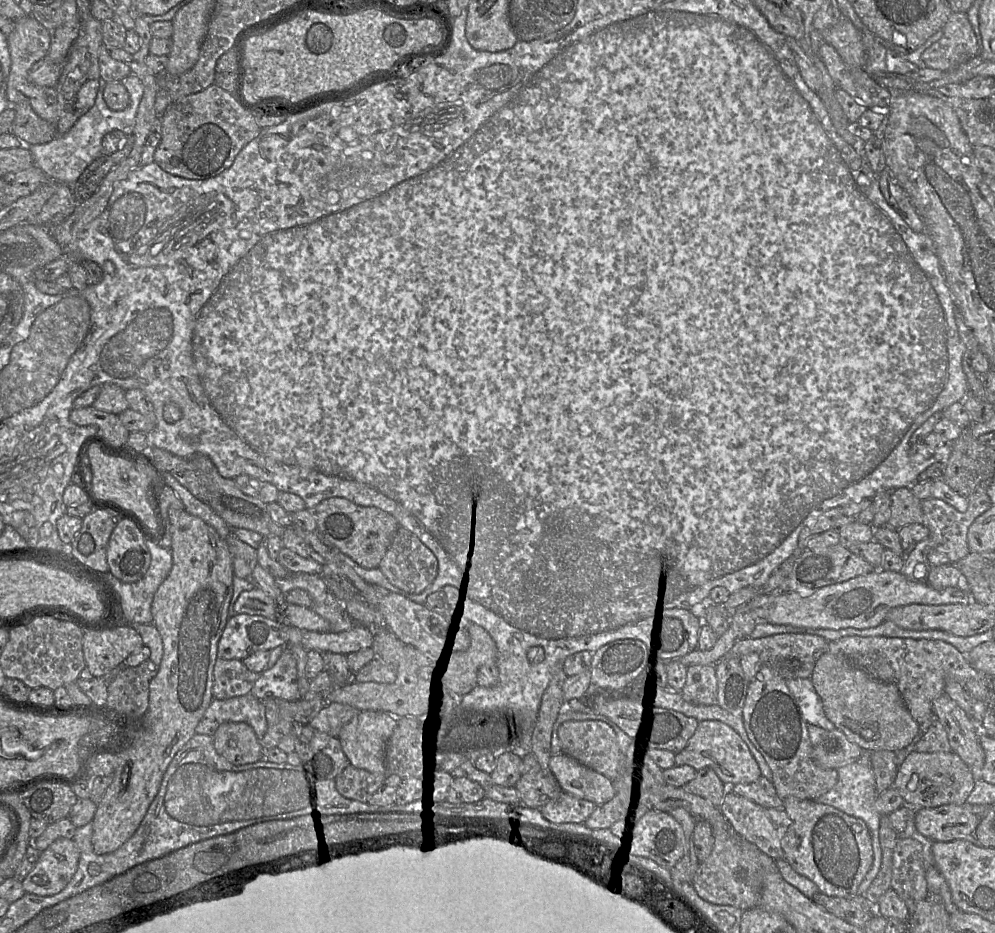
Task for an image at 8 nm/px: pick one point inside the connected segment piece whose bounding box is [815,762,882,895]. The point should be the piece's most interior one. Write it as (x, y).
(855, 794)

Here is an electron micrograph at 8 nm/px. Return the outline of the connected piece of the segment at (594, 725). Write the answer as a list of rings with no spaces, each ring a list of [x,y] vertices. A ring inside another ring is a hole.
[[[602,720],[567,721],[557,730],[561,752],[580,764],[616,780],[620,769],[620,746],[613,734],[614,729]]]

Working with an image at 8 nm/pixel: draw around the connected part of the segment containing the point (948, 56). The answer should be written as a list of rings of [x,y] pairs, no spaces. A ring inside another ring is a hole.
[[[951,12],[942,37],[922,54],[924,67],[948,72],[978,56],[978,44],[967,13]]]

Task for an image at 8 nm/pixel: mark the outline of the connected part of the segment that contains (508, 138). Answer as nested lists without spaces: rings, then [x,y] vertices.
[[[647,17],[647,18],[644,18],[644,19],[641,19],[641,20],[638,20],[638,21],[634,21],[634,22],[631,22],[631,23],[629,23],[629,24],[625,24],[625,25],[621,25],[621,26],[619,26],[619,27],[617,27],[617,28],[610,28],[610,29],[608,29],[608,30],[605,30],[605,31],[603,31],[603,32],[600,32],[600,33],[598,33],[598,34],[596,34],[596,35],[594,35],[594,36],[593,36],[593,37],[591,37],[591,38],[589,38],[589,39],[587,39],[587,40],[584,40],[584,41],[582,41],[582,42],[580,42],[580,43],[578,43],[578,44],[576,44],[576,45],[575,45],[575,46],[574,46],[574,47],[572,47],[572,48],[571,48],[571,49],[569,49],[569,50],[568,50],[568,51],[566,51],[566,52],[565,52],[565,53],[563,53],[563,54],[562,54],[562,55],[560,55],[560,56],[559,56],[559,57],[558,57],[558,58],[556,58],[556,59],[555,59],[555,60],[554,60],[554,61],[553,61],[553,62],[552,62],[552,63],[550,63],[550,64],[549,64],[549,65],[548,65],[548,66],[547,66],[547,67],[546,67],[546,68],[545,68],[545,69],[544,69],[544,70],[543,70],[543,71],[542,71],[542,72],[541,72],[541,73],[540,73],[540,74],[539,74],[539,75],[538,75],[538,76],[537,76],[537,77],[535,77],[535,79],[534,79],[534,80],[533,80],[533,81],[532,81],[532,82],[531,82],[531,83],[530,83],[530,84],[529,84],[529,85],[528,85],[528,87],[527,87],[527,88],[526,88],[526,89],[525,89],[525,90],[524,90],[524,91],[523,91],[523,92],[522,92],[522,93],[521,93],[521,94],[520,94],[520,95],[519,95],[519,96],[518,96],[518,97],[517,97],[517,98],[516,98],[516,99],[515,99],[515,100],[514,100],[514,101],[513,101],[513,102],[512,102],[512,103],[511,103],[511,104],[510,104],[510,105],[509,105],[509,106],[508,106],[508,108],[505,108],[505,109],[504,109],[504,110],[503,110],[503,111],[501,111],[501,112],[499,112],[499,113],[498,113],[498,114],[497,114],[497,115],[496,115],[496,117],[495,117],[495,118],[494,118],[494,119],[493,119],[493,122],[491,122],[491,123],[490,123],[490,124],[489,124],[489,125],[488,125],[488,126],[487,126],[487,127],[486,127],[486,128],[485,128],[485,130],[483,130],[483,131],[482,131],[482,133],[481,133],[481,134],[479,134],[479,135],[478,135],[478,136],[477,136],[477,137],[476,137],[476,138],[475,138],[475,139],[474,139],[474,140],[473,140],[473,141],[472,141],[472,142],[471,142],[471,143],[469,143],[469,144],[468,144],[468,145],[467,145],[467,146],[465,146],[465,147],[464,147],[464,148],[462,148],[462,149],[461,149],[461,150],[459,150],[459,151],[458,151],[458,152],[457,152],[457,153],[456,153],[456,154],[454,154],[454,155],[453,155],[453,156],[452,156],[452,157],[451,157],[451,158],[449,158],[449,159],[448,159],[448,160],[447,160],[447,161],[445,161],[445,162],[444,162],[444,163],[443,163],[443,164],[441,164],[441,165],[440,165],[440,166],[439,166],[439,167],[438,167],[438,168],[435,168],[435,169],[433,169],[433,170],[431,170],[431,171],[429,171],[429,172],[427,172],[427,173],[424,173],[424,174],[422,174],[422,175],[420,175],[420,176],[418,176],[418,177],[417,177],[417,178],[414,178],[414,179],[413,179],[413,180],[410,180],[410,181],[408,181],[408,182],[406,182],[406,183],[404,183],[404,184],[402,184],[402,185],[401,185],[401,186],[399,186],[399,187],[397,187],[397,188],[396,188],[396,189],[394,189],[394,190],[393,190],[393,191],[391,191],[391,192],[389,192],[389,193],[387,193],[387,194],[385,194],[385,195],[384,195],[384,196],[381,196],[381,197],[379,197],[379,198],[377,198],[377,199],[374,199],[374,200],[372,200],[372,201],[371,201],[371,202],[368,202],[368,203],[366,203],[366,204],[362,204],[362,205],[360,205],[360,206],[357,206],[357,207],[355,207],[355,208],[352,208],[352,209],[351,209],[351,210],[348,210],[348,211],[346,211],[346,212],[343,212],[343,213],[339,213],[339,214],[335,214],[335,215],[333,215],[333,216],[328,216],[328,217],[326,217],[326,218],[323,218],[323,219],[321,219],[321,220],[320,220],[320,221],[318,221],[318,222],[317,222],[317,223],[314,223],[314,224],[310,224],[310,225],[306,225],[306,226],[303,226],[303,227],[299,227],[299,228],[295,228],[295,229],[290,229],[290,230],[287,230],[287,231],[284,231],[284,232],[281,232],[281,233],[277,233],[277,234],[274,234],[274,235],[273,235],[273,236],[271,236],[271,237],[269,237],[269,238],[267,238],[267,239],[265,239],[265,240],[264,240],[264,241],[263,241],[263,242],[262,242],[262,243],[260,243],[260,244],[259,244],[259,245],[258,245],[258,246],[257,246],[257,247],[256,247],[256,248],[255,248],[255,249],[254,249],[254,250],[253,250],[253,251],[252,251],[252,252],[251,252],[251,253],[250,253],[250,254],[249,254],[249,255],[248,255],[248,256],[247,256],[247,257],[246,257],[246,258],[245,258],[245,259],[244,259],[244,260],[242,260],[242,261],[241,261],[241,262],[240,262],[240,263],[239,263],[239,264],[238,264],[238,265],[237,265],[237,266],[236,266],[236,268],[235,268],[235,269],[234,269],[234,270],[233,270],[233,271],[232,271],[232,272],[231,272],[231,273],[230,273],[230,274],[229,274],[229,275],[228,275],[228,277],[227,277],[227,278],[226,278],[226,279],[225,279],[225,280],[224,280],[224,282],[223,282],[223,283],[222,283],[222,285],[221,285],[221,286],[220,286],[220,288],[219,288],[219,289],[218,289],[218,290],[217,290],[217,292],[216,292],[216,293],[215,293],[215,294],[214,294],[214,295],[213,295],[213,297],[212,297],[212,298],[211,298],[211,299],[210,299],[210,301],[209,301],[209,302],[208,302],[208,303],[207,303],[207,305],[206,305],[206,306],[205,306],[205,307],[204,307],[204,309],[203,309],[203,310],[202,310],[202,312],[201,312],[201,314],[200,314],[200,317],[199,317],[199,319],[198,319],[198,323],[197,323],[197,327],[196,327],[196,332],[195,332],[195,356],[196,356],[196,358],[197,358],[197,360],[198,360],[198,369],[199,369],[199,372],[200,372],[200,375],[201,375],[201,377],[202,377],[202,380],[203,380],[203,381],[204,381],[204,383],[205,383],[205,386],[206,386],[206,388],[207,388],[207,390],[208,390],[208,393],[209,393],[209,395],[210,395],[210,397],[211,397],[211,399],[212,399],[212,403],[213,403],[213,405],[214,405],[214,406],[215,406],[215,408],[216,408],[216,409],[217,409],[217,411],[218,411],[218,412],[219,412],[219,413],[220,413],[220,414],[221,414],[221,415],[222,415],[222,417],[223,417],[223,418],[224,418],[224,419],[225,419],[225,420],[226,420],[226,421],[227,421],[227,422],[228,422],[228,423],[229,423],[229,424],[230,424],[230,425],[231,425],[231,426],[232,426],[232,427],[233,427],[233,428],[234,428],[234,429],[235,429],[235,430],[236,430],[236,431],[237,431],[237,432],[238,432],[238,433],[239,433],[239,434],[241,434],[241,435],[242,435],[242,436],[243,436],[243,437],[244,437],[244,438],[245,438],[245,439],[246,439],[246,440],[248,440],[248,441],[249,441],[249,442],[250,442],[250,443],[251,443],[251,444],[252,444],[252,445],[254,445],[254,446],[255,446],[255,447],[257,447],[257,448],[259,448],[259,449],[260,449],[260,450],[262,450],[262,451],[263,451],[263,452],[264,452],[264,453],[267,453],[267,454],[269,454],[269,455],[270,455],[270,456],[272,456],[272,457],[274,457],[274,458],[275,458],[275,459],[278,459],[278,460],[280,460],[280,461],[283,461],[283,462],[285,462],[285,463],[295,463],[295,464],[297,464],[297,465],[301,465],[301,466],[305,466],[305,467],[310,467],[310,468],[314,468],[314,469],[318,469],[318,470],[320,470],[320,471],[323,471],[323,472],[337,472],[337,473],[338,473],[338,474],[343,474],[343,475],[347,475],[347,476],[350,476],[350,477],[353,477],[353,478],[357,478],[357,479],[360,479],[360,480],[362,480],[362,481],[364,481],[364,482],[366,482],[366,483],[368,483],[368,484],[370,484],[370,485],[372,485],[372,486],[374,486],[374,487],[376,487],[376,488],[378,488],[378,489],[380,489],[380,490],[381,490],[381,491],[383,491],[383,492],[384,492],[384,493],[386,493],[386,494],[387,494],[387,495],[389,495],[389,496],[390,496],[390,497],[392,497],[392,498],[393,498],[393,499],[395,499],[395,500],[396,500],[396,501],[398,501],[398,502],[399,502],[399,503],[400,503],[400,504],[402,504],[402,505],[403,505],[403,506],[404,506],[404,507],[405,507],[405,508],[406,508],[406,509],[407,509],[407,510],[408,510],[408,511],[409,511],[409,512],[410,512],[410,513],[411,513],[411,514],[412,514],[412,515],[414,515],[414,516],[415,516],[415,518],[416,518],[416,519],[417,519],[417,520],[418,520],[418,521],[419,521],[419,522],[420,522],[420,523],[421,523],[421,525],[422,525],[422,526],[423,526],[423,527],[424,527],[424,528],[425,528],[425,529],[426,529],[426,530],[427,530],[427,531],[429,531],[429,532],[430,532],[430,533],[431,533],[431,534],[432,534],[432,535],[433,535],[433,537],[434,537],[434,538],[435,538],[435,539],[436,539],[436,540],[437,540],[437,541],[438,541],[438,542],[439,542],[439,543],[440,543],[440,545],[441,545],[441,546],[442,546],[442,548],[443,548],[443,549],[444,549],[444,550],[445,550],[445,552],[446,552],[446,554],[447,554],[447,555],[448,555],[448,557],[449,557],[449,558],[450,558],[450,560],[451,560],[451,561],[453,561],[453,563],[454,563],[454,564],[455,564],[455,565],[456,565],[456,567],[457,567],[457,568],[458,568],[458,570],[459,570],[459,572],[460,572],[460,574],[461,574],[461,577],[462,577],[462,579],[463,579],[463,581],[464,581],[464,582],[465,582],[465,583],[466,583],[466,584],[467,584],[467,585],[468,585],[468,586],[469,586],[469,588],[470,588],[470,590],[471,590],[471,591],[472,591],[472,592],[473,592],[473,593],[474,593],[474,594],[475,594],[475,595],[476,595],[476,596],[477,596],[477,597],[478,597],[478,598],[480,598],[480,599],[481,599],[481,600],[482,600],[482,601],[483,601],[483,602],[484,602],[484,603],[485,603],[485,604],[486,604],[486,605],[487,605],[487,606],[488,606],[488,607],[490,607],[490,608],[491,608],[491,609],[493,609],[493,610],[495,610],[495,611],[496,611],[496,612],[498,612],[498,613],[499,613],[499,614],[501,614],[501,615],[502,615],[502,616],[503,616],[503,617],[505,617],[505,618],[506,618],[506,619],[507,619],[507,620],[508,620],[508,621],[509,621],[509,622],[511,622],[511,623],[512,623],[512,624],[514,624],[514,625],[515,625],[515,626],[516,626],[516,627],[518,627],[518,628],[520,628],[520,629],[522,629],[522,630],[525,630],[525,631],[527,631],[527,632],[530,632],[530,633],[532,633],[532,634],[535,634],[535,635],[538,635],[538,636],[541,636],[541,637],[545,637],[545,638],[571,638],[571,637],[579,637],[579,636],[585,636],[585,635],[590,635],[590,634],[594,634],[594,633],[598,633],[598,632],[602,632],[602,631],[605,631],[605,630],[609,630],[609,629],[613,629],[613,628],[617,628],[617,627],[620,627],[620,626],[622,626],[622,625],[625,625],[625,624],[628,624],[628,623],[632,623],[632,622],[635,622],[635,621],[638,621],[638,620],[640,620],[640,619],[642,619],[642,618],[645,618],[645,617],[648,617],[648,616],[650,616],[650,615],[652,615],[652,614],[654,614],[654,613],[655,613],[655,612],[657,612],[657,611],[659,611],[659,610],[660,610],[660,609],[663,609],[663,608],[665,608],[665,607],[667,607],[667,606],[668,606],[668,605],[669,605],[669,604],[670,604],[670,603],[672,603],[672,602],[673,602],[673,601],[675,601],[675,600],[676,600],[676,599],[677,599],[677,598],[679,598],[679,597],[680,597],[680,596],[681,596],[681,595],[683,595],[683,594],[684,594],[684,593],[686,593],[686,592],[687,592],[687,591],[688,591],[688,590],[690,590],[690,589],[691,589],[691,588],[694,588],[694,587],[695,587],[695,586],[697,586],[697,585],[699,585],[699,584],[701,584],[701,583],[703,583],[703,582],[705,582],[705,581],[707,581],[707,580],[709,580],[709,579],[711,579],[711,578],[714,578],[714,577],[716,577],[716,576],[719,576],[719,575],[721,575],[721,574],[725,574],[725,573],[728,573],[728,572],[730,572],[730,571],[733,571],[733,570],[735,570],[735,569],[737,569],[737,568],[740,568],[740,567],[742,567],[742,566],[744,566],[744,565],[746,565],[746,564],[748,564],[748,563],[750,563],[750,562],[752,562],[752,561],[754,561],[754,560],[755,560],[755,559],[756,559],[756,558],[758,558],[758,557],[760,557],[760,556],[762,556],[762,555],[763,555],[763,554],[765,554],[765,553],[766,553],[766,552],[767,552],[767,551],[769,551],[769,550],[770,550],[770,549],[772,549],[772,548],[773,548],[773,547],[774,547],[774,546],[776,546],[776,545],[777,545],[777,544],[778,544],[778,543],[779,543],[779,542],[780,542],[780,541],[781,541],[781,540],[782,540],[782,539],[783,539],[783,538],[784,538],[784,537],[785,537],[785,536],[786,536],[786,535],[788,535],[788,534],[789,534],[789,533],[790,533],[790,532],[792,532],[792,531],[793,531],[793,530],[795,530],[795,529],[796,529],[796,528],[797,528],[797,527],[798,527],[798,525],[799,525],[799,524],[800,524],[800,523],[801,523],[801,522],[802,522],[802,521],[803,521],[803,519],[804,519],[804,517],[805,517],[805,516],[806,516],[806,513],[807,513],[807,512],[808,512],[808,511],[809,511],[809,510],[810,510],[810,509],[811,509],[811,508],[812,508],[812,507],[813,507],[813,506],[815,506],[815,505],[816,505],[816,504],[818,504],[818,503],[820,503],[820,502],[821,502],[821,501],[822,501],[822,500],[825,500],[825,499],[827,499],[827,498],[828,498],[828,497],[831,497],[831,496],[833,496],[833,495],[835,495],[835,494],[836,494],[836,493],[837,493],[837,492],[838,492],[838,491],[839,491],[839,490],[840,490],[840,489],[842,489],[842,488],[844,488],[844,486],[845,486],[845,485],[847,485],[847,484],[849,484],[849,483],[851,483],[851,482],[852,482],[852,481],[854,481],[854,480],[855,480],[855,479],[857,479],[857,478],[858,478],[858,477],[860,477],[860,476],[861,476],[861,475],[863,475],[863,474],[864,474],[864,473],[866,473],[866,472],[867,472],[867,471],[868,471],[868,470],[869,470],[869,469],[870,469],[870,468],[871,468],[871,467],[872,467],[872,466],[873,466],[873,465],[874,465],[874,464],[875,464],[875,463],[876,463],[876,462],[880,462],[880,461],[881,461],[881,460],[883,460],[883,459],[884,459],[884,458],[886,458],[886,457],[887,457],[887,456],[888,456],[888,455],[889,455],[889,454],[890,454],[890,453],[891,453],[891,452],[892,452],[892,450],[893,450],[893,449],[894,449],[894,448],[895,448],[895,447],[896,447],[896,445],[897,445],[897,444],[898,444],[898,443],[899,443],[899,442],[900,442],[900,440],[901,440],[901,439],[902,439],[902,438],[903,438],[903,436],[904,436],[904,435],[905,435],[905,434],[906,434],[906,432],[907,432],[907,431],[908,431],[908,429],[909,429],[909,428],[910,428],[910,426],[911,426],[911,425],[912,425],[912,424],[913,424],[913,423],[914,423],[914,421],[915,421],[915,420],[916,420],[916,418],[917,418],[917,417],[918,417],[918,416],[919,416],[919,415],[921,415],[921,414],[922,414],[922,413],[923,413],[923,412],[924,412],[924,411],[925,411],[925,410],[927,410],[927,409],[928,409],[928,408],[929,408],[929,407],[930,407],[930,406],[931,406],[931,405],[932,405],[932,404],[933,404],[933,403],[934,403],[934,402],[935,402],[935,400],[936,400],[936,398],[937,398],[937,397],[938,397],[938,395],[939,395],[939,394],[940,394],[940,392],[941,392],[941,391],[942,391],[942,389],[943,389],[943,387],[944,387],[944,384],[945,384],[945,382],[946,382],[946,375],[947,375],[947,351],[946,351],[946,320],[945,320],[945,314],[944,314],[944,310],[943,310],[943,308],[942,308],[942,305],[941,305],[941,303],[940,303],[940,301],[939,301],[939,298],[938,298],[938,296],[937,296],[937,294],[936,294],[936,292],[935,292],[935,291],[934,291],[934,289],[933,289],[933,288],[932,288],[932,286],[931,286],[931,285],[930,285],[930,283],[929,283],[929,281],[928,281],[928,280],[927,280],[927,278],[926,278],[926,277],[925,277],[925,275],[924,275],[924,274],[923,274],[923,273],[922,273],[922,271],[921,271],[921,270],[920,270],[920,269],[919,269],[919,267],[918,267],[918,266],[917,266],[917,264],[916,264],[916,263],[915,263],[915,261],[914,261],[914,259],[913,259],[913,258],[912,258],[912,256],[911,256],[911,254],[910,254],[910,252],[909,252],[909,251],[908,251],[908,249],[907,249],[907,247],[906,247],[906,245],[905,245],[905,244],[904,244],[904,242],[903,242],[903,241],[902,241],[902,239],[901,239],[901,237],[900,237],[900,236],[899,236],[899,234],[898,234],[898,233],[897,233],[897,232],[896,232],[896,231],[895,231],[895,229],[894,229],[894,228],[893,228],[893,226],[892,226],[892,225],[891,225],[891,223],[890,223],[890,222],[889,222],[889,220],[888,220],[888,219],[887,219],[887,218],[886,218],[886,216],[885,216],[885,215],[884,215],[884,214],[883,214],[883,213],[882,213],[882,212],[880,212],[880,211],[879,211],[879,210],[878,210],[878,209],[877,209],[877,208],[876,208],[876,207],[875,207],[875,206],[873,206],[873,205],[872,205],[872,204],[871,204],[871,203],[870,203],[870,202],[868,202],[868,201],[867,201],[867,200],[866,200],[866,199],[865,199],[865,198],[864,198],[864,197],[863,197],[863,196],[862,196],[862,195],[861,195],[861,193],[860,193],[860,192],[859,192],[859,191],[858,191],[858,189],[857,189],[857,188],[856,188],[856,186],[855,186],[855,184],[854,184],[854,182],[853,182],[853,181],[852,181],[852,178],[851,178],[851,177],[850,177],[850,175],[849,175],[849,173],[848,173],[848,171],[847,171],[847,170],[846,170],[846,168],[845,168],[845,166],[844,166],[844,165],[843,165],[843,163],[842,163],[842,161],[841,161],[841,160],[840,160],[840,158],[839,158],[839,156],[838,156],[838,154],[837,154],[837,152],[836,152],[836,150],[835,150],[835,149],[834,149],[834,148],[833,148],[833,146],[832,146],[832,144],[831,144],[831,143],[830,143],[830,141],[829,141],[829,140],[828,140],[828,138],[827,138],[827,136],[826,136],[826,135],[825,135],[825,133],[824,133],[824,131],[823,131],[823,129],[822,129],[822,128],[821,128],[821,126],[820,126],[820,125],[819,125],[819,123],[818,123],[818,122],[817,122],[817,120],[816,120],[816,119],[815,119],[815,117],[814,117],[814,116],[813,116],[813,114],[812,114],[812,113],[811,113],[811,111],[810,111],[810,110],[809,110],[809,108],[808,108],[808,107],[807,107],[807,105],[806,105],[806,104],[805,104],[805,102],[804,102],[804,100],[803,100],[803,99],[802,99],[802,97],[801,97],[801,96],[800,96],[800,95],[799,95],[799,93],[798,93],[798,92],[797,92],[797,90],[796,90],[796,89],[795,89],[795,88],[794,88],[794,86],[793,86],[793,85],[792,85],[792,84],[791,84],[791,82],[790,82],[790,81],[789,81],[789,80],[788,80],[788,79],[787,79],[787,78],[786,78],[786,76],[785,76],[785,75],[784,75],[784,74],[783,74],[783,73],[782,73],[782,71],[781,71],[781,70],[780,70],[780,68],[779,68],[779,66],[778,66],[778,65],[777,65],[777,63],[776,63],[776,62],[775,62],[775,61],[774,61],[774,59],[773,59],[773,58],[772,58],[772,57],[771,57],[771,55],[770,55],[770,54],[769,54],[769,52],[768,52],[768,51],[767,51],[767,50],[766,50],[766,48],[765,48],[765,47],[764,47],[764,46],[763,46],[763,45],[762,45],[762,44],[761,44],[761,43],[759,43],[759,42],[758,42],[758,41],[757,41],[757,40],[756,40],[756,39],[755,39],[755,38],[754,38],[754,37],[753,37],[753,36],[751,36],[751,35],[750,35],[750,34],[748,34],[748,33],[747,33],[747,32],[745,32],[745,31],[743,31],[743,30],[740,30],[740,29],[738,29],[738,28],[736,28],[736,27],[734,27],[734,26],[731,26],[731,25],[729,25],[729,24],[727,24],[727,23],[725,23],[725,22],[723,22],[723,21],[709,21],[709,20],[704,20],[704,19],[702,19],[702,18],[699,18],[699,17]]]

